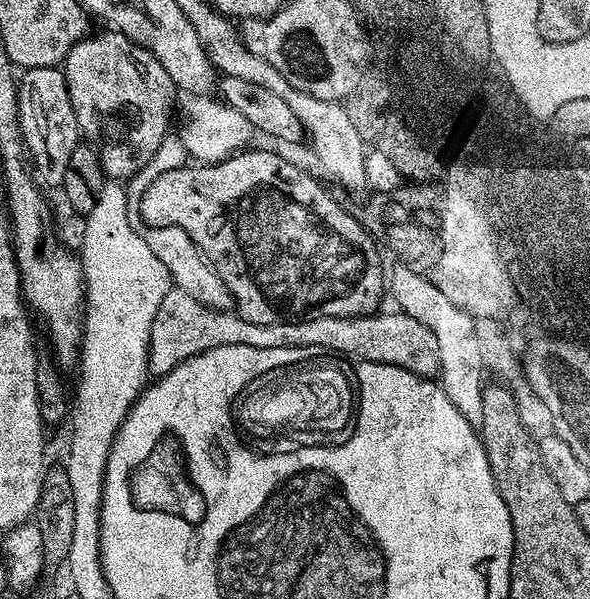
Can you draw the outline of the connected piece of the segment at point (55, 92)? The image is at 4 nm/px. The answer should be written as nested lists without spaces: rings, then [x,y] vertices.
[[[43,66],[23,71],[18,78],[18,112],[20,130],[24,133],[24,144],[35,177],[41,187],[63,187],[66,164],[70,164],[70,155],[82,142],[80,125],[74,116],[74,104],[70,104],[70,92],[63,69]]]

